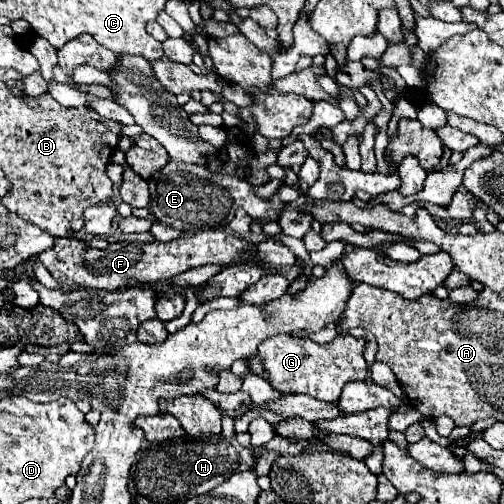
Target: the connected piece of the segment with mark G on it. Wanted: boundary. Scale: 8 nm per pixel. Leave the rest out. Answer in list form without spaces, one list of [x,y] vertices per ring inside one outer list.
[[[289,334],[273,336],[259,346],[259,356],[249,360],[249,366],[255,374],[263,376],[263,370],[269,374],[269,382],[283,394],[309,394],[317,400],[337,402],[341,390],[351,380],[365,380],[367,362],[363,358],[365,342],[353,336],[335,336],[329,344],[315,344],[311,340],[293,338]]]

